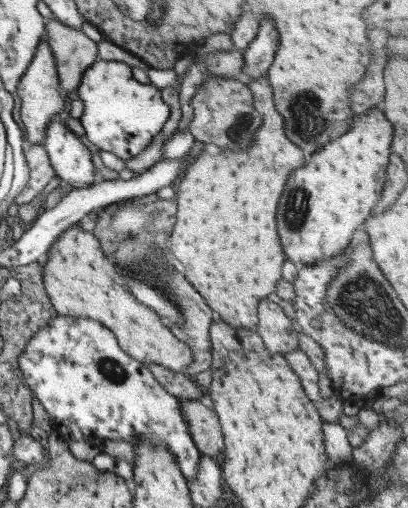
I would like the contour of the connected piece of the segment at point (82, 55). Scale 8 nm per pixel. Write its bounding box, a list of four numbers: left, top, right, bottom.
[44,18,97,92]

